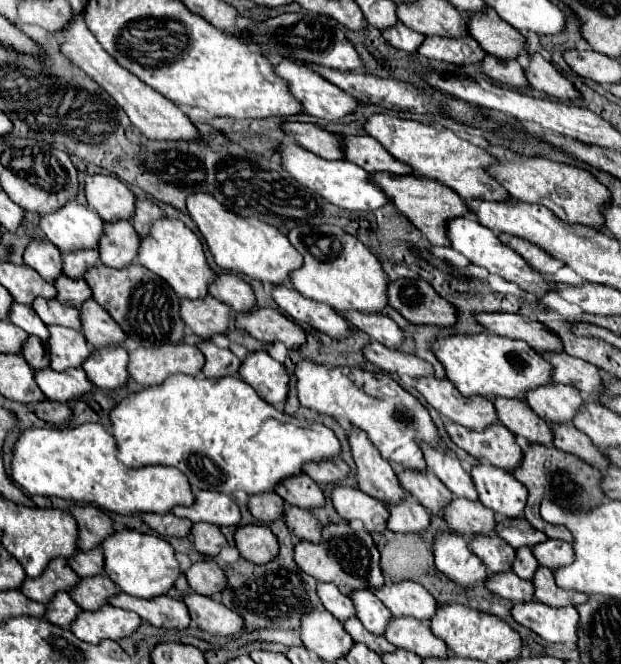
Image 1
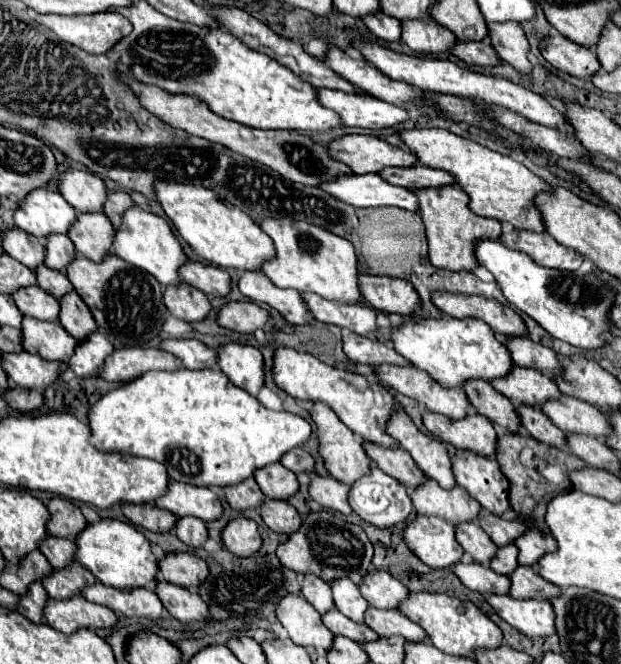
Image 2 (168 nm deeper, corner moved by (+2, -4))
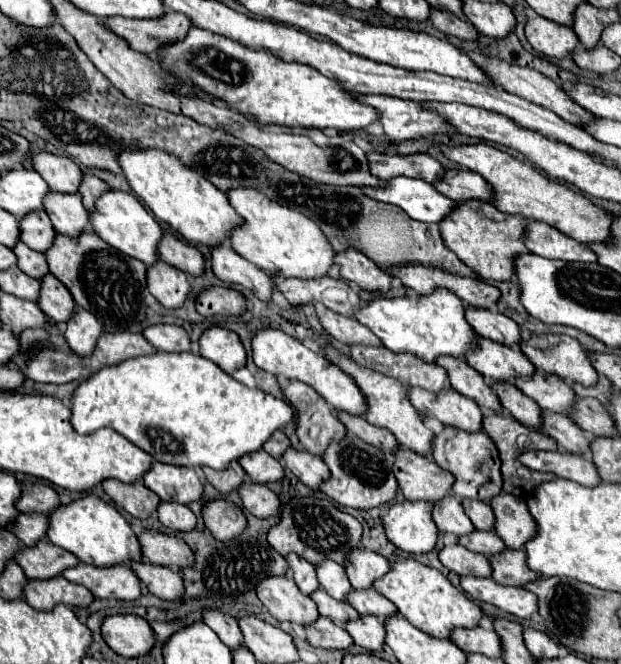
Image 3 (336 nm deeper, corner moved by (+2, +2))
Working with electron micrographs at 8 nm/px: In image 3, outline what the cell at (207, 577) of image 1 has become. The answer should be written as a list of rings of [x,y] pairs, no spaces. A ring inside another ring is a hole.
[[[145,531],[139,535],[139,541],[143,545],[143,557],[147,557],[153,565],[173,567],[179,571],[195,565],[195,555],[183,539],[157,531]]]

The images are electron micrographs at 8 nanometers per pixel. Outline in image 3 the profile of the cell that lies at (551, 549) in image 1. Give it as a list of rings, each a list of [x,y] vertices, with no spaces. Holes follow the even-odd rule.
[[[499,493],[491,501],[491,507],[497,517],[495,531],[505,541],[507,549],[523,549],[525,543],[537,535],[537,523],[523,499]]]

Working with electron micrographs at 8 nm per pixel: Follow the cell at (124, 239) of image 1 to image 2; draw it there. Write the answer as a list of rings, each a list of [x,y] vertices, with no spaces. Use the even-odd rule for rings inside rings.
[[[77,213],[67,235],[73,241],[75,251],[93,261],[101,261],[107,253],[111,253],[113,225],[105,219],[105,213]]]

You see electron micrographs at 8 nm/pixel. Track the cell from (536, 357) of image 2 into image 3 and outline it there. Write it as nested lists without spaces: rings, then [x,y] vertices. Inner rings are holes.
[[[467,307],[465,317],[469,321],[469,325],[481,335],[481,337],[489,337],[491,341],[509,345],[513,349],[519,349],[523,335],[521,335],[521,327],[509,319],[507,315],[499,313],[497,309],[473,309]]]

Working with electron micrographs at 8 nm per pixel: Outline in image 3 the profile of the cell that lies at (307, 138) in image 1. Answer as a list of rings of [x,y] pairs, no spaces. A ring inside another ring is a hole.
[[[369,151],[367,155],[369,155],[369,171],[383,181],[395,175],[405,175],[405,177],[415,177],[433,183],[443,175],[441,163],[437,163],[431,155],[425,153],[389,155],[389,153]]]

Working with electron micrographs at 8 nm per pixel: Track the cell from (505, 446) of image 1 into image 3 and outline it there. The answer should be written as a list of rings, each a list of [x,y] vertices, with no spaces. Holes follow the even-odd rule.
[[[411,389],[409,401],[413,407],[425,415],[435,417],[447,427],[479,433],[483,431],[483,411],[475,401],[461,397],[455,389],[443,393],[431,393],[425,389]]]

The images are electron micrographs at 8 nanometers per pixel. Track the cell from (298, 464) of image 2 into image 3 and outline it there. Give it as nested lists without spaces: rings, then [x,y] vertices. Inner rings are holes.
[[[275,431],[275,433],[273,433],[273,437],[265,443],[263,451],[267,451],[267,453],[269,453],[269,455],[273,455],[273,457],[281,457],[289,447],[291,447],[291,443],[289,443],[287,435],[285,435],[283,431]]]

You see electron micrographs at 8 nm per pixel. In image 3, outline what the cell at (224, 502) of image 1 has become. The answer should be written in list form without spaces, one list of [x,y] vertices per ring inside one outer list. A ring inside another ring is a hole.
[[[153,461],[143,479],[145,485],[161,497],[161,501],[187,505],[203,499],[203,483],[191,467],[173,467]]]

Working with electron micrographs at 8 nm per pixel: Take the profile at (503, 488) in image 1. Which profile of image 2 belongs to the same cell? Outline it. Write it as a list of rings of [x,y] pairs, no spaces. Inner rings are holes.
[[[463,451],[453,459],[453,477],[483,509],[493,515],[503,515],[509,509],[509,481],[495,459]]]

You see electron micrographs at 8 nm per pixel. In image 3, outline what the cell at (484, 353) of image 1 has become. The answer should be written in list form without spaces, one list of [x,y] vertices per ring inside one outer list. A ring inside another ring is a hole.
[[[437,289],[431,295],[383,297],[369,301],[355,313],[355,319],[369,327],[387,349],[395,353],[413,353],[421,361],[435,363],[437,357],[465,357],[467,351],[477,349],[477,333],[465,321],[465,303],[447,289]]]

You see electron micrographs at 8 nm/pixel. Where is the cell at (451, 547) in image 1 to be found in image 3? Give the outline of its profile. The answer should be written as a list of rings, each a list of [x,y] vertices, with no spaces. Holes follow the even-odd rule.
[[[403,501],[385,509],[387,539],[405,553],[429,553],[437,545],[439,529],[433,521],[433,505],[427,501]]]

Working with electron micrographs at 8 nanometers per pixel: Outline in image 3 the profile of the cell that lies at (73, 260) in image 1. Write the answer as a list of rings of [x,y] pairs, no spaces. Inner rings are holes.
[[[33,211],[27,217],[23,217],[19,229],[21,229],[21,241],[29,249],[35,249],[39,253],[45,253],[45,249],[53,245],[57,235],[45,211]]]

